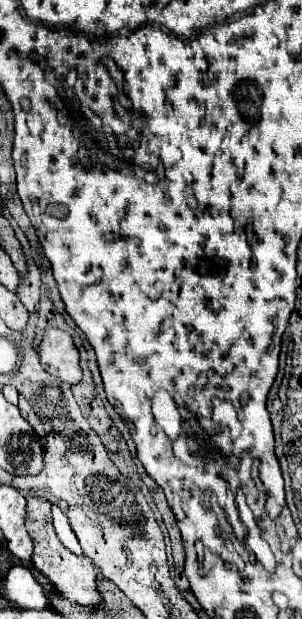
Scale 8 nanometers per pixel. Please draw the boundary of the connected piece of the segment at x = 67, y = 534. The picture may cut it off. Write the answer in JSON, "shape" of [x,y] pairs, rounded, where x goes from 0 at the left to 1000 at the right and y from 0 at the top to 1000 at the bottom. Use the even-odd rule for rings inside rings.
{"shape":[[[175,816],[169,821],[172,835],[175,835],[175,850],[182,859],[215,884],[225,884],[238,893],[265,897],[272,887],[265,887],[265,877],[245,864],[245,858],[232,855],[232,845],[225,845],[225,835],[209,829],[209,826],[185,816]]]}

